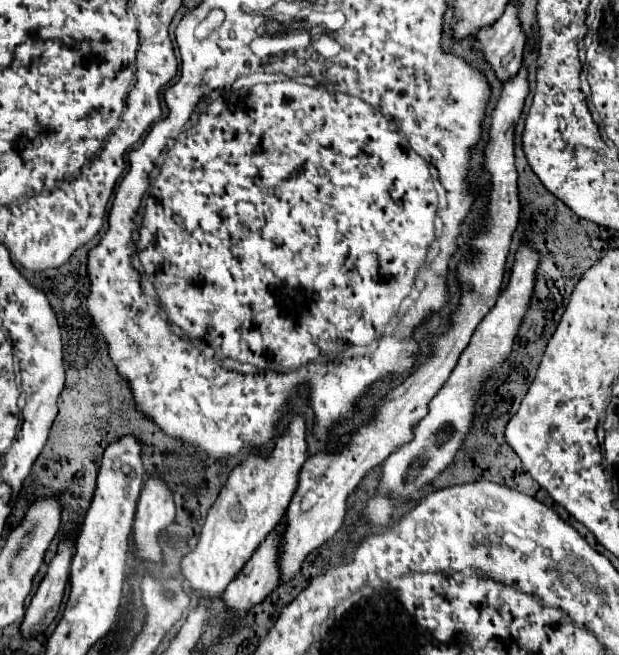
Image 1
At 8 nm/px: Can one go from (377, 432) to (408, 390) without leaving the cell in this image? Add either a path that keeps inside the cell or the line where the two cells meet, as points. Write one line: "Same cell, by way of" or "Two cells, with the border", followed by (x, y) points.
Same cell, by way of (402, 416)

